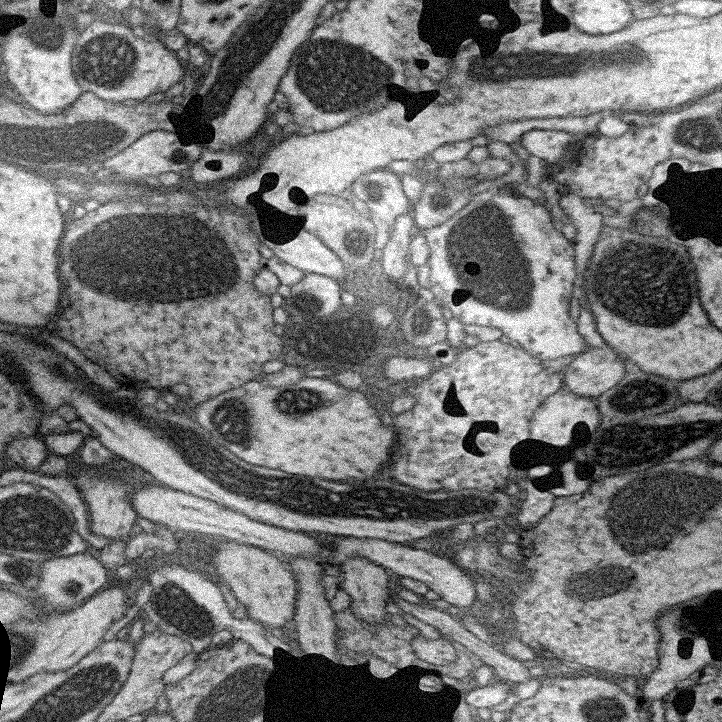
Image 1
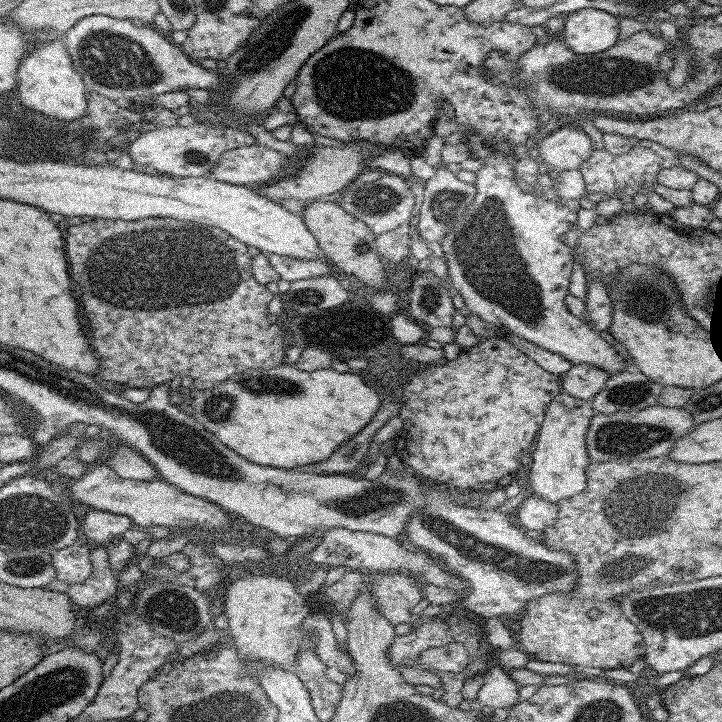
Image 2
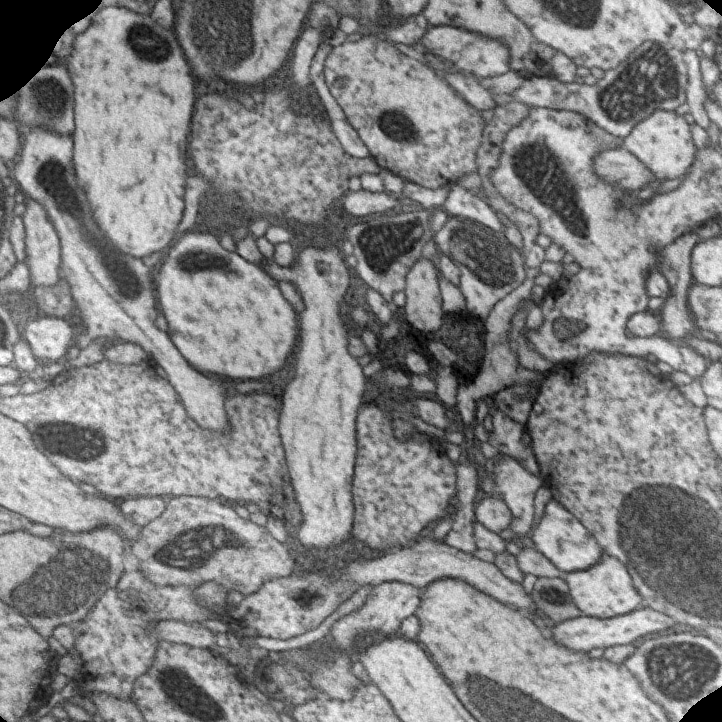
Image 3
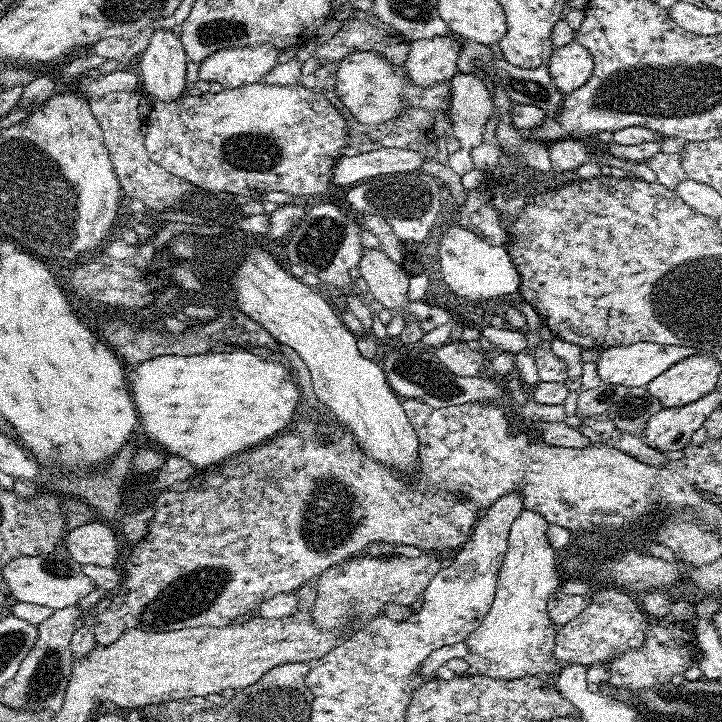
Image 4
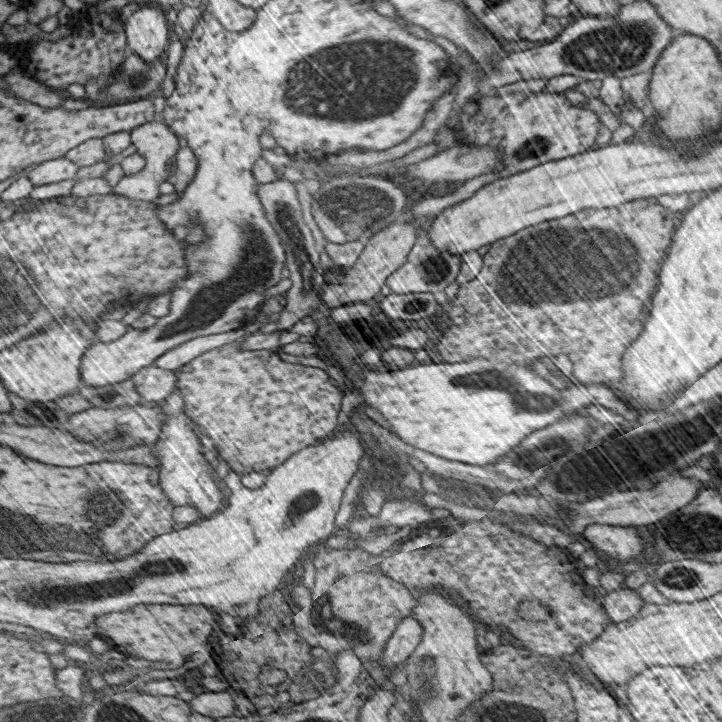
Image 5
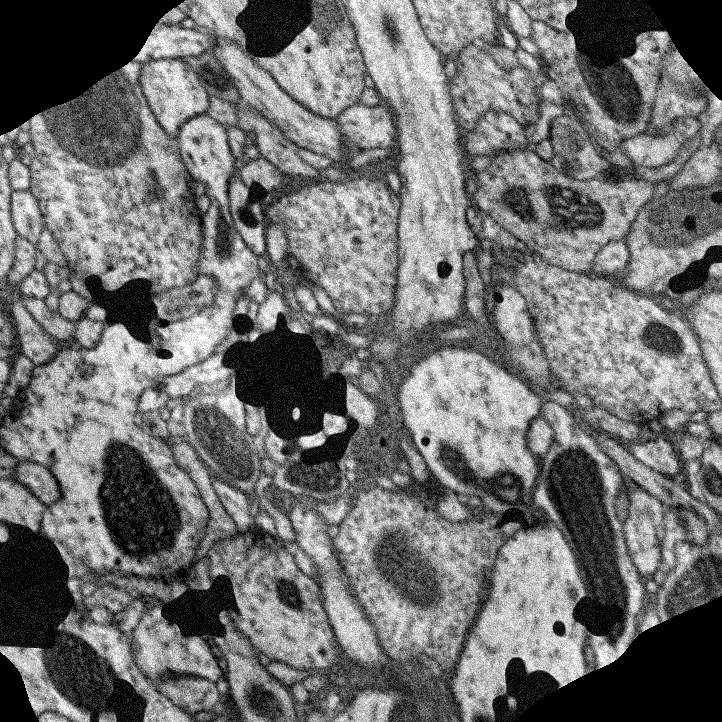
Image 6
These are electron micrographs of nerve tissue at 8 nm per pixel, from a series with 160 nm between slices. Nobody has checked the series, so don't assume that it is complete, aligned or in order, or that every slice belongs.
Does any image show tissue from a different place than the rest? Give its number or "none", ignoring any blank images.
none

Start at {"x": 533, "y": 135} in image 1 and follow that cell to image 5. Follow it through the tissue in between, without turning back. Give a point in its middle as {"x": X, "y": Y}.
{"x": 156, "y": 142}

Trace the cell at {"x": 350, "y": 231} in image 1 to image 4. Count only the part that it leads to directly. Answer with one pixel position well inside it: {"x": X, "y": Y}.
{"x": 388, "y": 285}

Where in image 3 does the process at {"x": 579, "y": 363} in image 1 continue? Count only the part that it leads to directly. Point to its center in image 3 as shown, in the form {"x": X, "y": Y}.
{"x": 493, "y": 514}

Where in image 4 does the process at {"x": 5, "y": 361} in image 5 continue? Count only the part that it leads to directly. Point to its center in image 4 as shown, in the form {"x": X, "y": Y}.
{"x": 685, "y": 382}

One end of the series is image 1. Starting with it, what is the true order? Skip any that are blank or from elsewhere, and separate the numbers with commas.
1, 2, 5, 6, 3, 4

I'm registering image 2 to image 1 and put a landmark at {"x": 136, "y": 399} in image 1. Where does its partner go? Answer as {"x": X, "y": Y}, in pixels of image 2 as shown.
{"x": 142, "y": 404}

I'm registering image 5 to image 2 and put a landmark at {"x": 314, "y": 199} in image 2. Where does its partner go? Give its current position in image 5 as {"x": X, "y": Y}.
{"x": 418, "y": 202}

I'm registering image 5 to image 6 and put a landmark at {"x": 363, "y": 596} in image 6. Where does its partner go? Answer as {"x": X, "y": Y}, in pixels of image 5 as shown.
{"x": 561, "y": 211}

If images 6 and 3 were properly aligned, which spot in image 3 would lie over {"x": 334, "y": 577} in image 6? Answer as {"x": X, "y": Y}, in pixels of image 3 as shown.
{"x": 338, "y": 144}

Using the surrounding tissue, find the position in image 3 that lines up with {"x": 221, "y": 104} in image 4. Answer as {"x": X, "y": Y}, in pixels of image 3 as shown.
{"x": 419, "y": 78}

